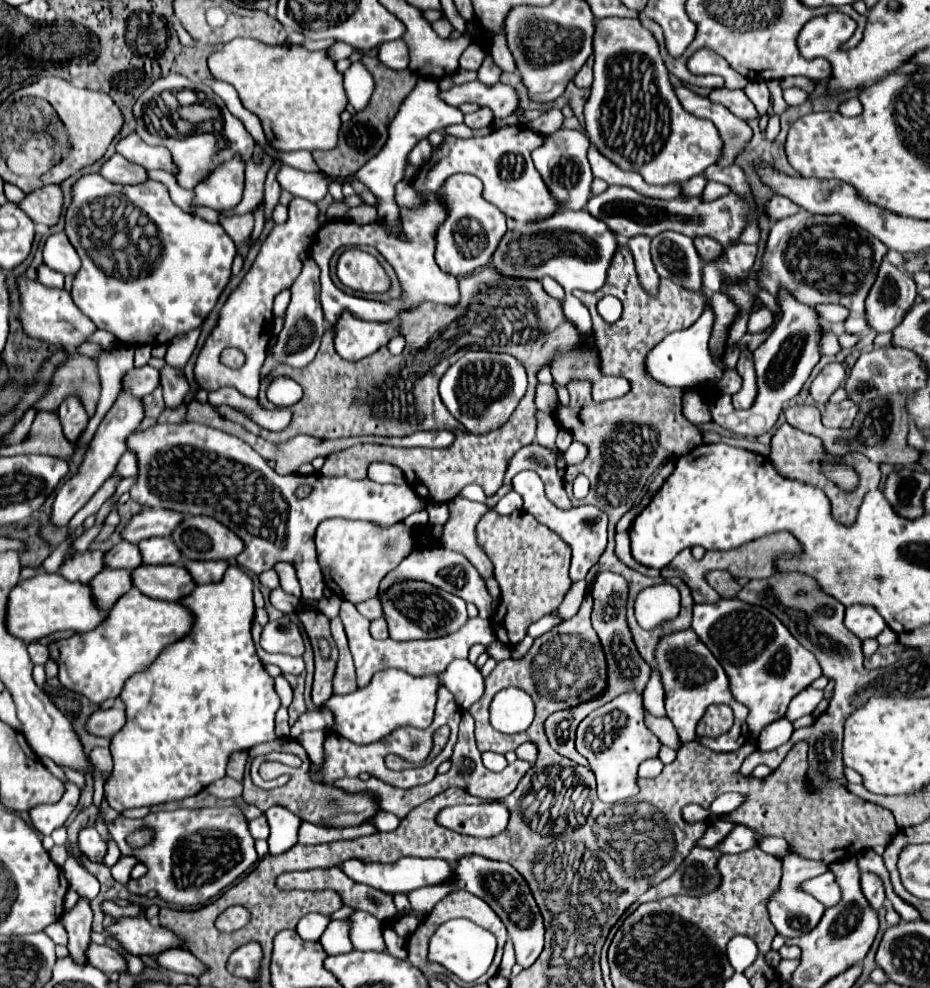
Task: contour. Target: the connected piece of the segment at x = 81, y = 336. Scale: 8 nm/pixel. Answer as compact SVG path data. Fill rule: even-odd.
M17 277L17 291L19 291L19 299L21 299L21 313L19 313L19 321L23 331L37 341L45 341L49 345L63 345L63 347L77 347L83 341L87 341L87 337L95 331L95 325L91 323L91 319L87 319L77 305L73 303L69 291L65 289L49 289L45 285L41 285L39 281L31 281L25 277Z

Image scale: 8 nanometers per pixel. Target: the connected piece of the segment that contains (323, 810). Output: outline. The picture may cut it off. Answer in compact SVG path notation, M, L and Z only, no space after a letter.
M287 739L287 751L293 751L293 754L300 757L303 765L299 769L291 769L291 781L283 787L277 787L273 791L265 791L265 789L259 789L251 783L249 779L249 771L245 771L245 777L243 777L243 799L255 807L259 807L263 813L273 807L273 805L281 805L281 807L287 807L291 809L291 813L295 813L301 821L309 821L309 823L315 823L315 825L327 825L327 827L349 827L349 825L361 825L365 823L369 817L373 817L377 813L375 809L375 803L373 799L367 795L367 793L359 793L359 795L351 795L351 793L345 793L341 789L335 789L333 785L325 787L325 785L319 785L319 783L313 783L307 775L309 771L309 757L305 753L305 749L297 743L297 741L291 741Z

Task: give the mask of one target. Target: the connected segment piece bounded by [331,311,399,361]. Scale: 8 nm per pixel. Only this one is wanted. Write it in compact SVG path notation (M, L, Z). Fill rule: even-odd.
M349 311L343 313L331 329L335 331L335 351L345 361L359 361L377 351L379 347L387 345L393 335L399 335L399 329L389 323L361 321Z

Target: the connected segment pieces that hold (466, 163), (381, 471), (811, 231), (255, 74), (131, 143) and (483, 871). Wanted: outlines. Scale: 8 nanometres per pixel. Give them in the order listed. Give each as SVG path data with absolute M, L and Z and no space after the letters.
M501 127L493 129L485 137L457 139L447 135L447 139L435 147L431 159L421 167L413 187L427 195L435 195L443 181L453 173L473 173L483 181L483 197L501 209L507 217L513 217L519 223L537 221L553 215L559 205L547 191L541 175L537 173L531 151L543 143L543 137L527 127Z
M373 463L373 467L369 467L367 475L381 484L401 485L406 483L404 473L393 465L387 465L387 463Z
M801 209L799 213L773 223L763 255L759 287L775 295L781 285L805 305L837 303L847 307L851 315L863 317L865 297L885 255L887 247L875 239L875 235L843 219L843 215L811 215Z
M233 39L225 43L219 51L209 55L209 71L215 79L227 81L235 87L241 103L253 115L259 117L263 131L273 149L277 151L315 151L315 149L333 149L337 145L337 133L341 127L339 113L347 105L343 91L343 77L335 71L335 63L327 59L325 51L309 53L301 45L265 45L255 39Z
M135 133L123 137L115 149L119 155L129 159L131 163L137 163L145 169L163 169L169 173L175 171L175 167L171 163L171 153L165 147L151 147L151 145L143 143L141 137Z
M465 855L455 863L455 887L451 883L439 883L437 891L443 891L443 897L455 889L465 889L479 899L483 899L507 927L507 935L513 941L517 963L521 967L531 967L539 953L543 951L543 919L539 907L525 883L525 879L505 861L493 861L483 855Z

